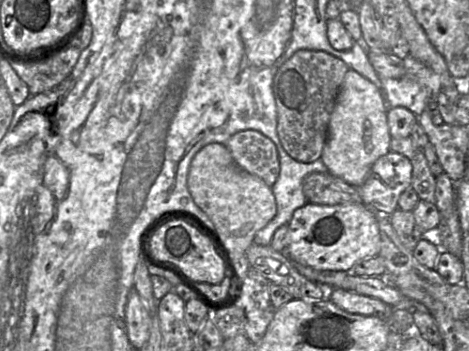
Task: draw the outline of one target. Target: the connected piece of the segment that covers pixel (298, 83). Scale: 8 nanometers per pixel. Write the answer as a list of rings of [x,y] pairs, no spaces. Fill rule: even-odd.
[[[307,49],[295,52],[278,69],[273,81],[277,133],[285,151],[295,160],[310,163],[321,158],[331,113],[348,69],[336,56]]]

